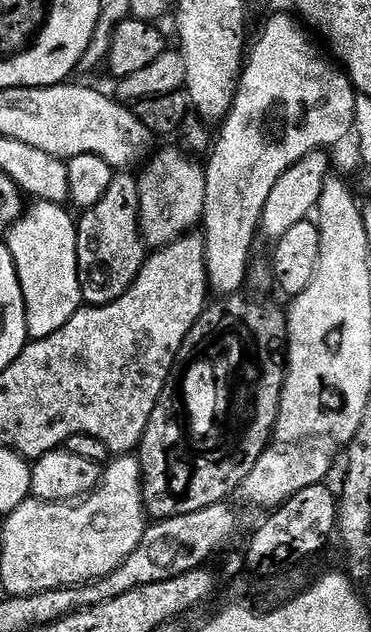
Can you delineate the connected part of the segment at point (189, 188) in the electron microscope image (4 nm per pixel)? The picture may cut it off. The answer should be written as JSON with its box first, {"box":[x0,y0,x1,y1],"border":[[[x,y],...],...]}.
{"box":[138,149,206,247],"border":[[[183,149],[155,151],[156,159],[138,174],[140,183],[140,232],[149,247],[167,246],[201,225],[206,209],[206,170],[191,162]]]}

